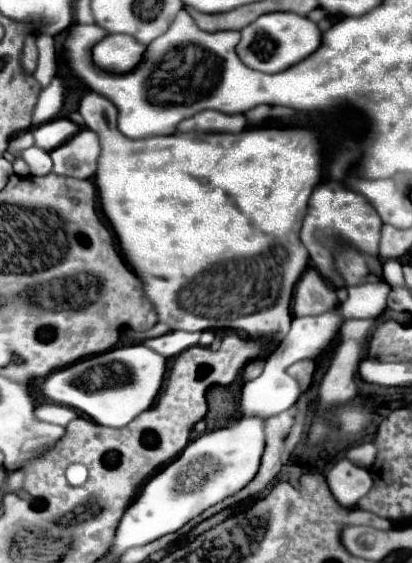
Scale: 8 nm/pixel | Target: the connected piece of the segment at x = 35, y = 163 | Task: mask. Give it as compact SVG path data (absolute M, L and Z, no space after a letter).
M29 147L19 153L19 157L29 165L31 175L45 175L52 171L53 162L49 153L39 147Z

